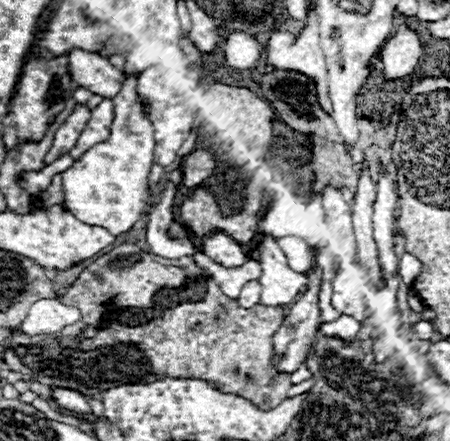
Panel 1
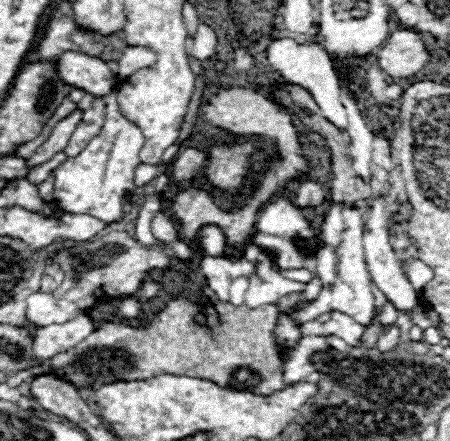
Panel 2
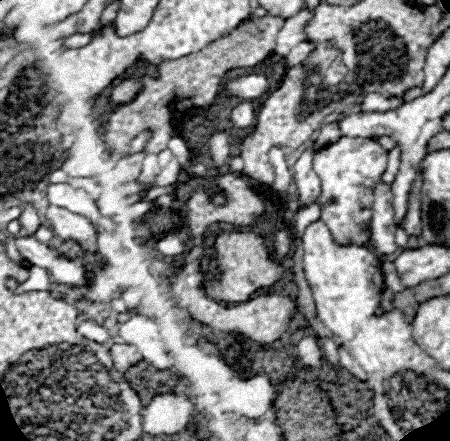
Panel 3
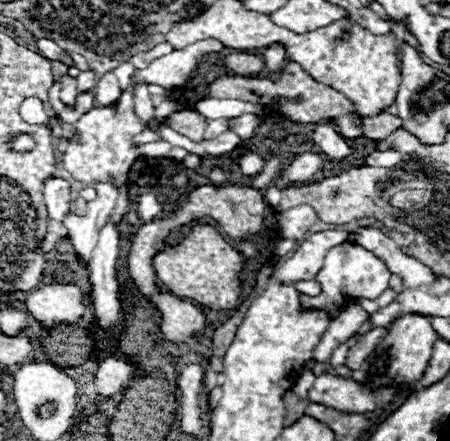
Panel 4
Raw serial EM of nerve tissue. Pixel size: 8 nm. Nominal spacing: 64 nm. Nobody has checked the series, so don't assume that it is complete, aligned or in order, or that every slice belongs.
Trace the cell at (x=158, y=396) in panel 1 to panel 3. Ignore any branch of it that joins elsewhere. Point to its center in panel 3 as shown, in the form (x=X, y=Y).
(x=189, y=15)

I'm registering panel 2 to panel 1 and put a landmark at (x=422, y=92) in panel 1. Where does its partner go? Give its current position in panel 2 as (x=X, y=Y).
(x=427, y=97)

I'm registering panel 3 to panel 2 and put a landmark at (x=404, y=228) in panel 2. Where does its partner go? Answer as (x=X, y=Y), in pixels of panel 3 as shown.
(x=78, y=308)

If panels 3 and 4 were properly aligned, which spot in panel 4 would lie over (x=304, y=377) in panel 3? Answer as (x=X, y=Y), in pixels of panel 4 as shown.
(x=169, y=393)

